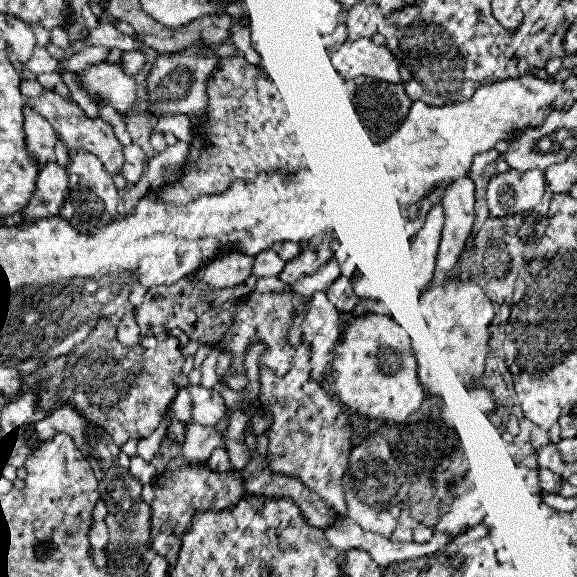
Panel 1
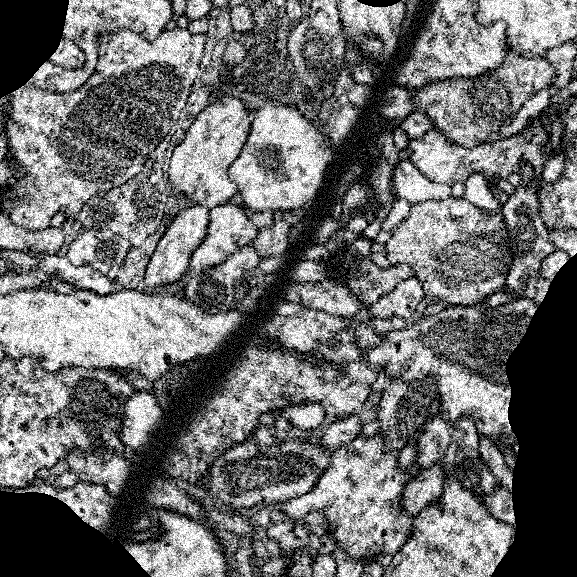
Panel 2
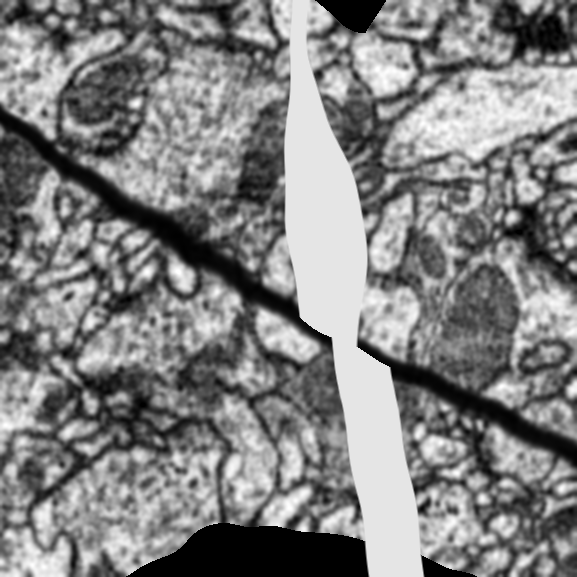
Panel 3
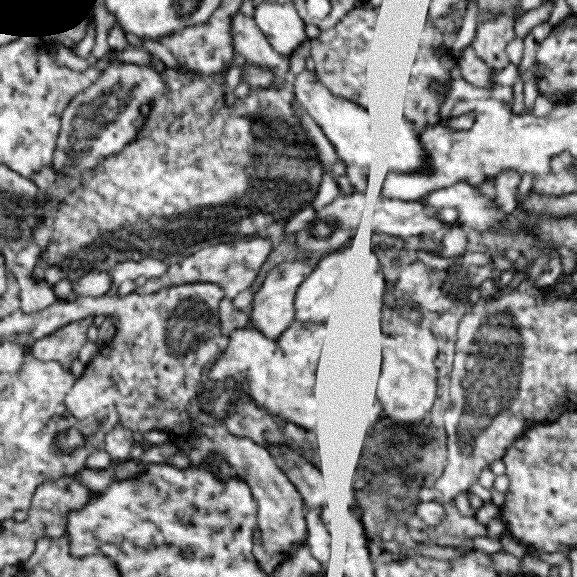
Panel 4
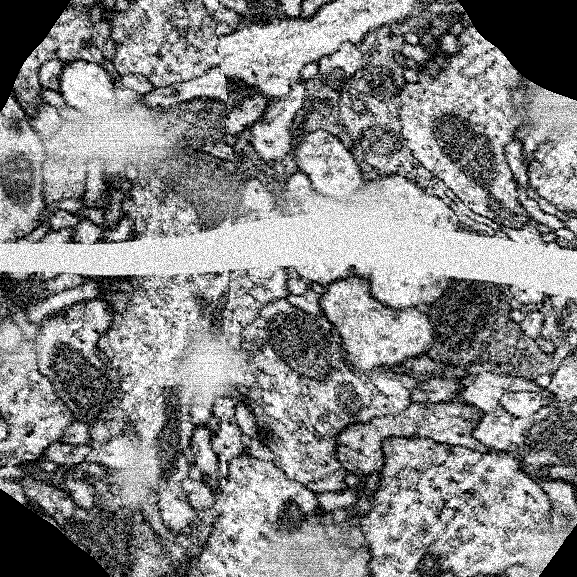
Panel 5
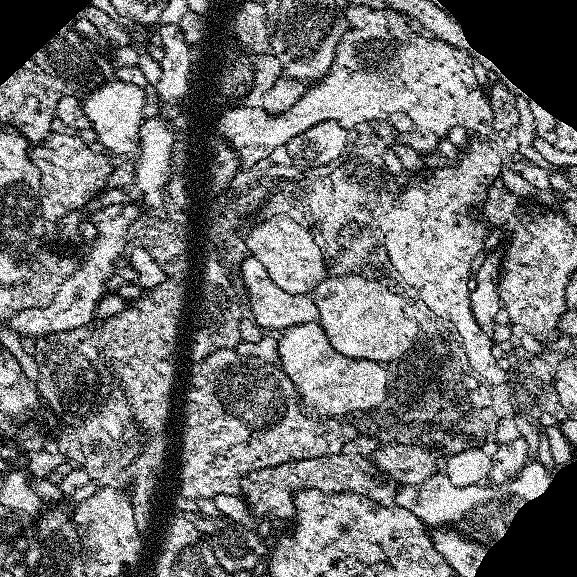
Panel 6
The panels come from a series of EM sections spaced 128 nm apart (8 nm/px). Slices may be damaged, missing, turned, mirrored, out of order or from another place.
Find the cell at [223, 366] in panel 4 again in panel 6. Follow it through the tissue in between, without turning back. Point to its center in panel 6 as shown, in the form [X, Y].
[333, 384]

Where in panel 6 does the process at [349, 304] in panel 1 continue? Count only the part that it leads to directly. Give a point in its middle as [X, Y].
[265, 350]

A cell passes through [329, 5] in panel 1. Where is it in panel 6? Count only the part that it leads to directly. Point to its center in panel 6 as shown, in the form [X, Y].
[114, 107]

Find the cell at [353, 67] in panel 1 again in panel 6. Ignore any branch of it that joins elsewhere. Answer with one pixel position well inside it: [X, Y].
[384, 67]

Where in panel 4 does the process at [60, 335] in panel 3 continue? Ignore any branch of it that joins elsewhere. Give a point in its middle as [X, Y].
[64, 344]

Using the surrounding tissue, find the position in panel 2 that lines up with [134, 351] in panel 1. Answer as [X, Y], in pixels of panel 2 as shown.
[413, 265]

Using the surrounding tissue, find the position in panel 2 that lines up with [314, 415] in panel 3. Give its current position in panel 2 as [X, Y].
[287, 58]

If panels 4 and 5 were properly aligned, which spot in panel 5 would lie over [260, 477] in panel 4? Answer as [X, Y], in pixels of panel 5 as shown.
[435, 423]

